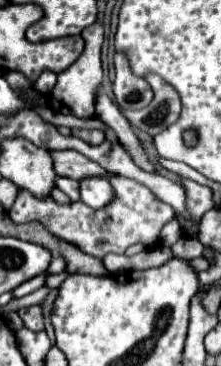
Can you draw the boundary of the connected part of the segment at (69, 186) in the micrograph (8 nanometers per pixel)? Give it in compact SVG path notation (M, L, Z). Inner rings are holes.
M58 177L58 181L56 181L56 185L72 199L72 201L78 201L80 199L80 195L78 195L78 181L74 181L74 179L64 179L64 177Z

